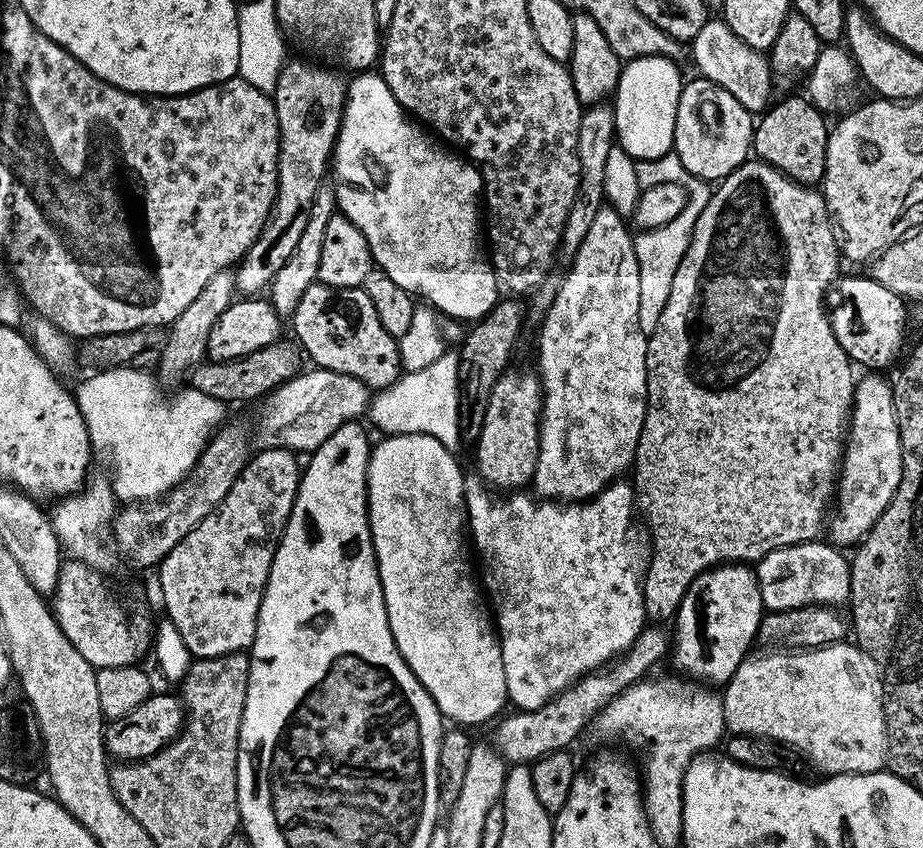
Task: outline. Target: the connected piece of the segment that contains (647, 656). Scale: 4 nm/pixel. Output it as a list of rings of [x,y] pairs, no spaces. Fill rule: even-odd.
[[[646,626],[635,642],[612,663],[595,673],[580,677],[570,687],[565,688],[554,699],[550,699],[542,707],[534,711],[518,710],[514,714],[505,715],[498,723],[494,746],[507,763],[531,764],[548,753],[563,751],[580,734],[580,732],[599,715],[612,700],[633,684],[639,683],[670,650],[670,636],[660,626]]]

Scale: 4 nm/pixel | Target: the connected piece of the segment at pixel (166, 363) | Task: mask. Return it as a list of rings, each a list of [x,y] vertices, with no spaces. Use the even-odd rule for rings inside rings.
[[[225,270],[214,274],[214,278],[210,278],[210,282],[202,286],[202,294],[198,294],[198,298],[194,298],[194,302],[190,302],[190,306],[186,306],[182,314],[178,314],[178,318],[168,328],[168,341],[160,349],[158,380],[161,385],[183,385],[192,366],[207,357],[210,330],[214,330],[214,322],[222,318],[222,313],[229,308],[236,295],[236,277],[231,271]]]

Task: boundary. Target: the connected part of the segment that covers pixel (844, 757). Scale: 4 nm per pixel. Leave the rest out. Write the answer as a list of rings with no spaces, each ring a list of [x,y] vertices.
[[[855,643],[831,644],[825,648],[805,648],[803,650],[764,650],[745,656],[727,684],[723,685],[724,722],[729,733],[750,734],[751,736],[765,736],[768,740],[776,740],[779,744],[786,744],[801,757],[808,756],[808,760],[816,768],[821,768],[828,776],[841,776],[851,772],[879,772],[888,762],[888,735],[886,734],[886,718],[884,717],[884,701],[881,693],[884,691],[884,681],[880,679],[880,668],[874,658],[865,656],[864,651]]]

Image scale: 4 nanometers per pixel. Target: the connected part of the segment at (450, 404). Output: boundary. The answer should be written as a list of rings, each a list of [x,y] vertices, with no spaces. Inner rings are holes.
[[[446,350],[430,366],[413,372],[405,371],[388,388],[379,389],[370,402],[367,419],[387,435],[425,433],[437,438],[442,446],[453,450],[462,444],[460,435],[460,357]],[[378,396],[378,397],[376,397]]]

